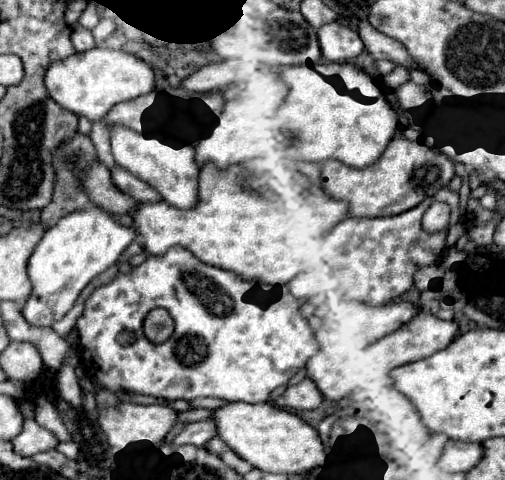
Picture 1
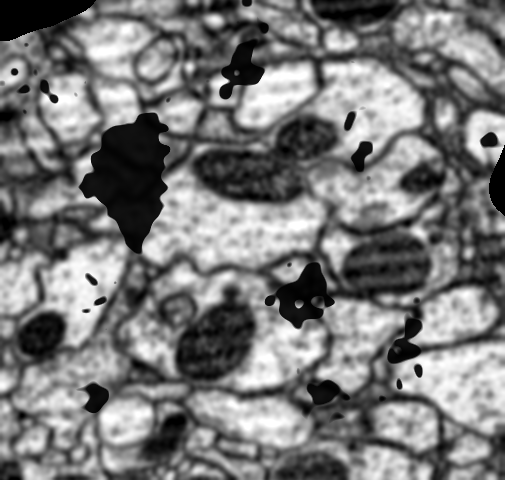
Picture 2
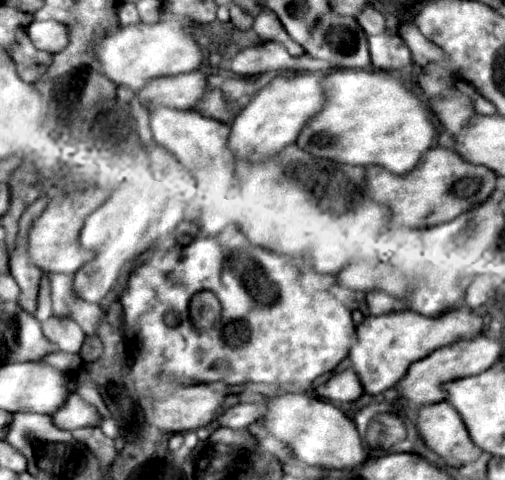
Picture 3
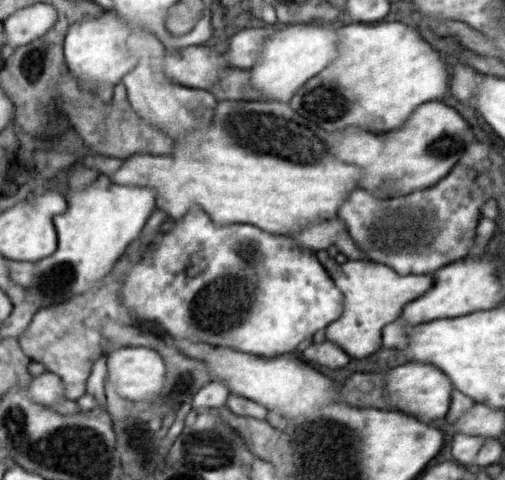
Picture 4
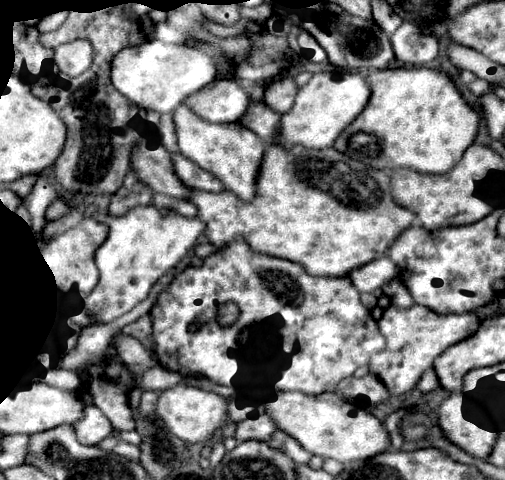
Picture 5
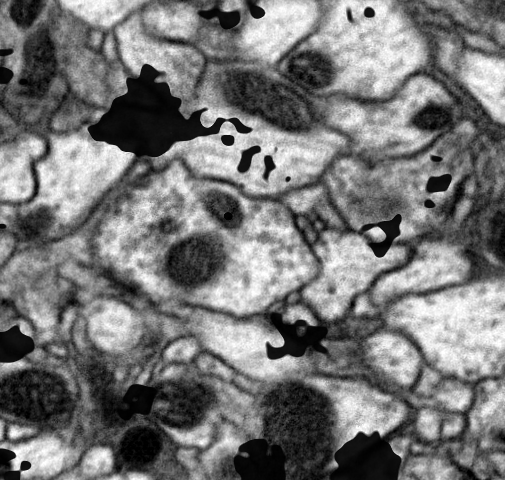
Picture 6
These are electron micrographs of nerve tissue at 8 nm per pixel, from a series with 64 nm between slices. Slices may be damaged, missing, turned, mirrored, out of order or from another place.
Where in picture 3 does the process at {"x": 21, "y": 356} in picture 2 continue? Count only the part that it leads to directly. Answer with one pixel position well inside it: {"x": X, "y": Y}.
{"x": 144, "y": 211}

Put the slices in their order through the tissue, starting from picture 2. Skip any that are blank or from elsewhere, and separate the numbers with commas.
2, 4, 6, 5, 1, 3

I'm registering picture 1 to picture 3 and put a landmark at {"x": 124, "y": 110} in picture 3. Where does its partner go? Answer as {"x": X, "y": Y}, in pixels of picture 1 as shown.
{"x": 86, "y": 137}

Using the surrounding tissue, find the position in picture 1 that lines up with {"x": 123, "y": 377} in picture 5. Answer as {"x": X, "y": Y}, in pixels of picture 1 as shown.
{"x": 55, "y": 387}

